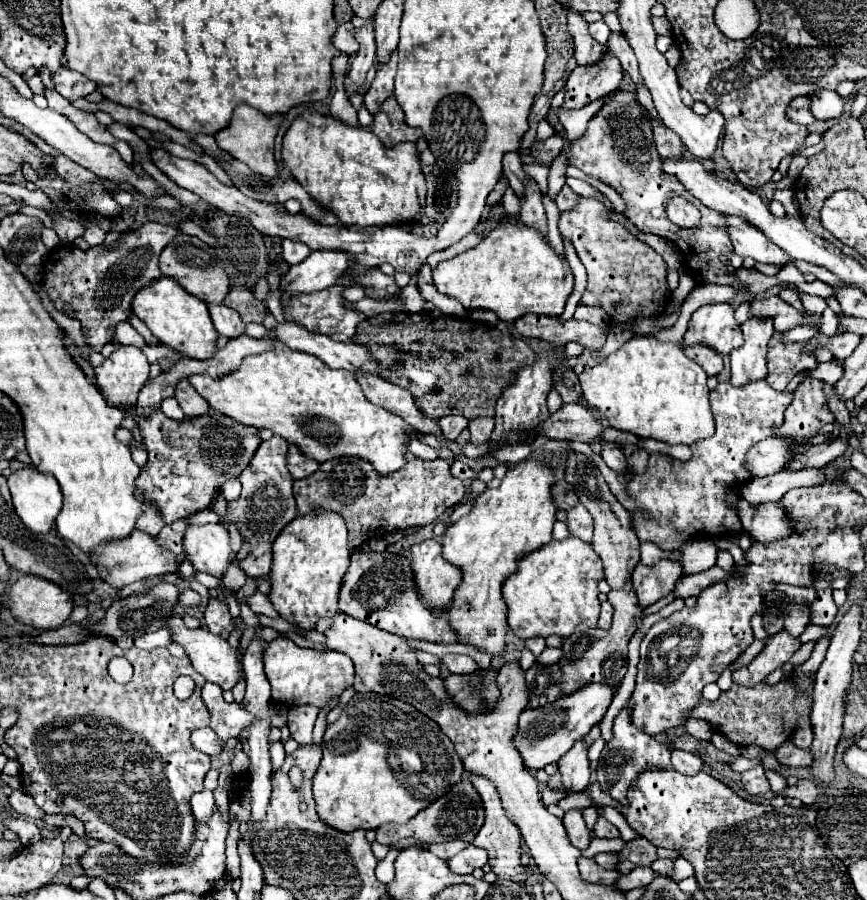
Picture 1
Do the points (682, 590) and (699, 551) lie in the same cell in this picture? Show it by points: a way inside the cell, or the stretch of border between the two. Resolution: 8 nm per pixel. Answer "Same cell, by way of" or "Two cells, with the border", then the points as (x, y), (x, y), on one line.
Two cells, with the border (682, 576), (703, 573), (704, 571), (708, 571), (708, 569), (711, 569), (716, 564)

